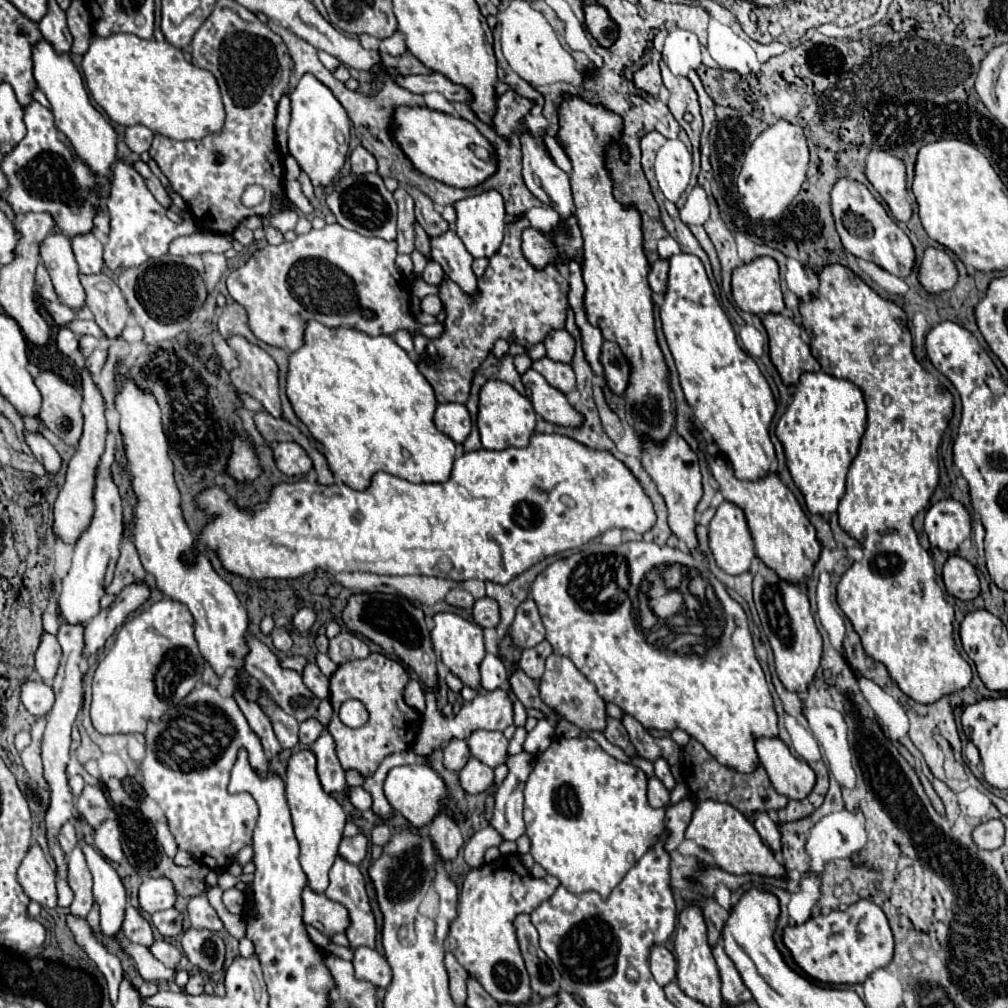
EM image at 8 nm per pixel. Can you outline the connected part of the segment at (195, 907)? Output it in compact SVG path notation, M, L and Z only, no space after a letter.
M205 894L189 898L187 912L189 912L189 920L191 920L193 928L207 928L211 932L217 932L223 928L223 922L219 920L217 912L211 908Z

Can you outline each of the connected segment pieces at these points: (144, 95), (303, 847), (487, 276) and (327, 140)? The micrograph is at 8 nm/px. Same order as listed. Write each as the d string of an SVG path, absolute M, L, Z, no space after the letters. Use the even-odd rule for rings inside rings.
M125 32L107 38L93 36L89 50L83 54L81 68L89 94L115 124L143 124L161 136L199 140L209 132L217 132L225 120L213 74L187 62L183 52L169 42L157 42L155 38L143 40Z
M299 750L291 756L285 776L285 796L291 810L295 836L299 840L299 862L307 876L307 886L313 892L323 894L329 886L329 870L337 858L337 844L343 838L345 812L339 802L333 796L325 794L325 790L321 788L315 772L315 756L311 750Z
M527 214L505 224L505 240L497 256L489 260L483 276L478 278L479 292L475 296L465 294L447 276L441 282L439 298L447 312L445 332L441 338L427 344L427 352L441 354L441 360L435 366L419 362L421 374L433 386L439 404L467 402L473 374L499 338L517 342L529 350L533 344L543 342L551 330L561 330L565 326L565 312L569 306L567 274L563 266L559 268L557 264L547 264L543 270L537 270L533 264L529 264L521 250L521 234L525 228L529 228Z
M303 74L301 80L297 82L297 86L293 88L291 92L291 124L289 124L289 152L291 156L299 162L301 170L305 170L313 182L313 186L327 186L331 184L331 180L339 174L339 170L343 168L345 159L347 156L347 150L349 150L349 116L345 112L345 108L341 106L341 102L333 96L333 92L323 84L319 82L313 74ZM341 130L345 134L345 144L339 144L335 140L335 132Z

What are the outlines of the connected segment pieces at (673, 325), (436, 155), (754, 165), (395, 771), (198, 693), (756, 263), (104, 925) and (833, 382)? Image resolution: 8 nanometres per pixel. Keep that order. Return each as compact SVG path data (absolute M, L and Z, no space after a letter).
M679 252L669 258L667 292L659 316L695 422L715 440L737 478L763 478L775 458L775 448L769 440L775 398L755 360L737 344L735 330L715 300L705 266L697 256Z
M397 108L393 116L393 134L403 152L409 156L413 166L443 184L455 188L475 188L477 184L485 182L489 176L497 172L495 164L487 164L475 156L471 144L483 146L495 152L493 144L467 120L451 114L443 114L431 108Z
M779 120L769 126L757 140L751 144L743 168L737 178L737 190L747 214L755 220L773 220L777 218L791 200L799 194L801 184L805 182L809 162L809 150L803 136L803 130L787 120Z
M425 762L391 768L387 772L383 790L385 790L385 798L389 800L389 804L397 812L401 812L415 828L423 828L429 820L433 820L433 816L437 816L437 812L441 812L439 800L447 796L447 786L445 786L443 778Z
M197 684L177 706L171 706L157 722L147 724L145 744L147 744L147 754L141 762L143 790L165 812L167 824L177 842L178 851L189 852L195 860L209 866L211 870L225 870L233 862L237 852L243 846L251 844L253 828L259 812L257 802L249 792L241 792L241 794L227 792L227 780L237 760L237 752L247 750L249 764L261 778L267 778L271 770L269 768L271 760L263 752L259 736L249 728L235 698L221 696L217 688L209 684Z
M761 256L733 270L733 298L751 314L781 314L785 310L779 286L779 266L773 258Z
M85 842L81 848L85 848L85 858L93 874L93 896L101 908L101 932L105 938L113 938L121 930L125 916L125 888L113 866L95 848Z
M823 370L805 372L801 376L793 400L775 428L775 436L783 444L787 468L811 514L827 516L837 510L837 504L845 494L849 464L857 456L865 432L865 422L865 400L853 382L829 376Z

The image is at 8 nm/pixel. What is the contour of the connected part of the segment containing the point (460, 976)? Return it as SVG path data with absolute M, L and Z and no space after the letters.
M447 952L447 956L445 956L445 966L449 972L451 998L455 1000L457 1006L463 1006L467 1000L467 978L469 978L469 974L465 972L465 968L461 968L461 964L455 960L455 956L451 952Z

